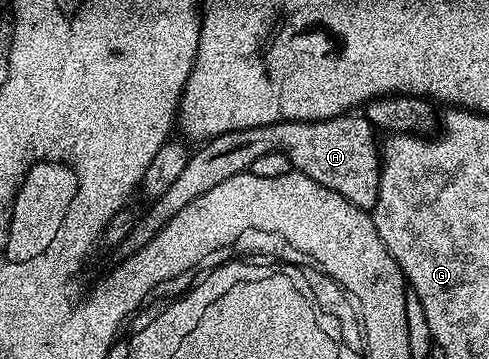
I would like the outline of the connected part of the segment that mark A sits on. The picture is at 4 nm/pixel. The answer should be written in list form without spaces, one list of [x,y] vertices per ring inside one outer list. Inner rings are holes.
[[[359,113],[340,114],[337,118],[327,118],[321,122],[275,122],[258,128],[242,128],[234,132],[226,132],[217,138],[207,139],[197,150],[189,153],[186,168],[174,179],[174,184],[162,192],[162,196],[151,199],[148,211],[137,221],[120,246],[114,250],[117,259],[123,260],[131,254],[144,251],[146,244],[154,240],[154,236],[186,204],[198,200],[198,196],[206,196],[210,188],[223,182],[230,182],[234,176],[251,171],[254,160],[267,154],[281,154],[290,160],[293,171],[304,174],[310,180],[322,184],[322,188],[330,188],[338,192],[350,204],[371,211],[376,203],[376,193],[380,183],[380,159],[378,153],[377,131]]]

